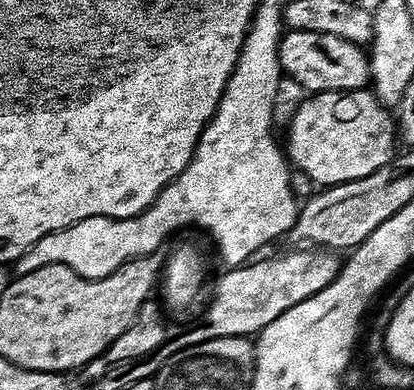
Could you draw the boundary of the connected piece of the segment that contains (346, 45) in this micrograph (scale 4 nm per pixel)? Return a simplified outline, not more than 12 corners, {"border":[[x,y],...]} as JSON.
{"border":[[286,29],[284,77],[305,92],[363,90],[369,55],[351,40]]}

